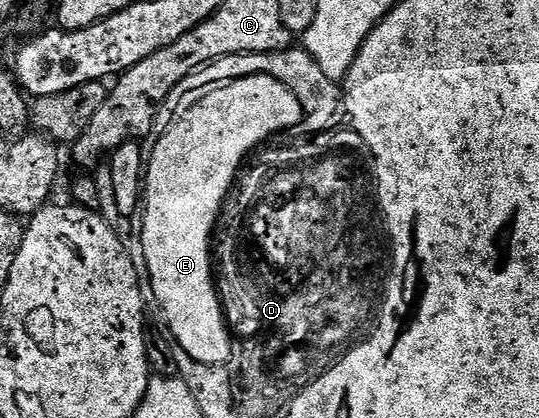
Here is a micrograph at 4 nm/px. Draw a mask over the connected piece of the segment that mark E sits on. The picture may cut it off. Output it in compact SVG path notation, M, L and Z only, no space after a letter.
M267 75L250 76L216 87L197 100L186 113L186 119L179 123L177 120L166 128L163 135L157 136L158 144L155 145L154 152L149 152L148 155L144 172L144 210L141 212L142 259L150 274L154 299L162 306L162 315L170 326L168 336L174 348L181 349L194 365L216 369L226 361L228 343L230 347L234 347L228 325L226 333L222 329L214 293L208 281L206 263L206 239L210 223L214 223L214 211L218 211L218 199L222 199L222 191L226 191L226 183L230 183L230 171L234 171L238 155L248 150L255 143L254 139L262 139L266 131L274 131L274 127L286 127L286 123L301 124L303 117L300 101L296 101L296 97L292 97L290 90L280 85L280 81Z

